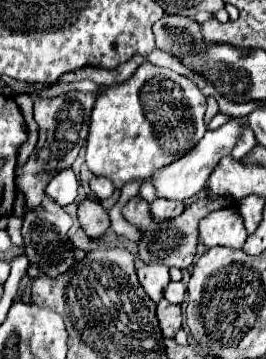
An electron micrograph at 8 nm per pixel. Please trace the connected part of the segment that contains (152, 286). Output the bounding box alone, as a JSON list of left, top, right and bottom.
[136,264,170,302]

